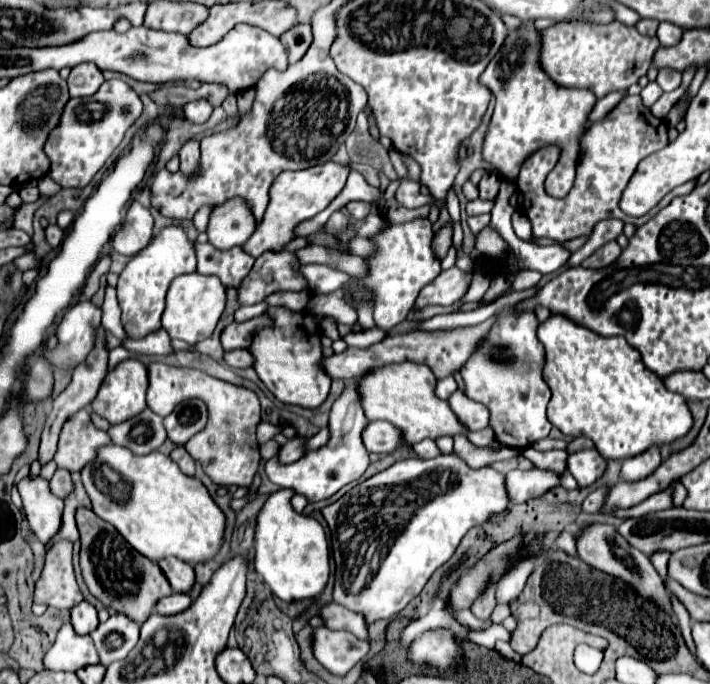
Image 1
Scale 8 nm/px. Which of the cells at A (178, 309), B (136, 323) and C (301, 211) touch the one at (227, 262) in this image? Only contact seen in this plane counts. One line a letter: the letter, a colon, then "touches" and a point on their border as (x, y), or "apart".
A: touches (212, 274)
B: touches (195, 255)
C: touches (248, 253)

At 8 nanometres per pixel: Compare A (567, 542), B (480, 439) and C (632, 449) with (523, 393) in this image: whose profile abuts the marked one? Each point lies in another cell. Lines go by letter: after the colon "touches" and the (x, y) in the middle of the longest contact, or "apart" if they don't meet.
A: apart
B: touches (492, 432)
C: touches (542, 375)

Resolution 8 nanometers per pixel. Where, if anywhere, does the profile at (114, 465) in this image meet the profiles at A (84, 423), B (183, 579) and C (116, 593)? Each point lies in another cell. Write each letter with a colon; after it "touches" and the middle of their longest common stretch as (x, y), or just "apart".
A: touches (95, 455)
B: touches (175, 557)
C: touches (121, 535)

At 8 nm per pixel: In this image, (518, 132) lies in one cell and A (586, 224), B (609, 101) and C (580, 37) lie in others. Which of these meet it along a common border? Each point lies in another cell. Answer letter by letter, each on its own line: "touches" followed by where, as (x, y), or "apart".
A: touches (555, 165)
B: touches (591, 111)
C: touches (551, 78)

